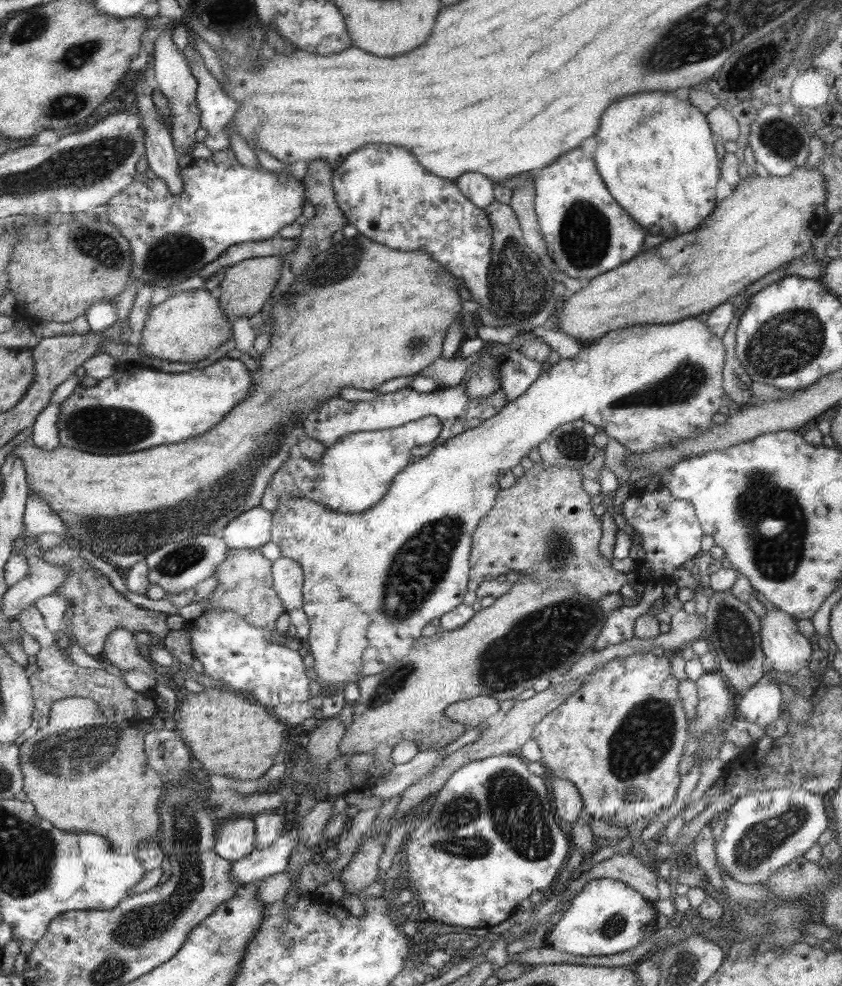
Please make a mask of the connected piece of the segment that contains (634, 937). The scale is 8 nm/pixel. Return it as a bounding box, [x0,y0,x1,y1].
[545,878,655,956]

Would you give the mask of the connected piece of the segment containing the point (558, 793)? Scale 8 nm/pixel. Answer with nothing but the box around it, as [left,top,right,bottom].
[551,776,584,825]

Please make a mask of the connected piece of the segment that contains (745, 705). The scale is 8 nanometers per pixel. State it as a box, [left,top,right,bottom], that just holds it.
[738,676,781,729]

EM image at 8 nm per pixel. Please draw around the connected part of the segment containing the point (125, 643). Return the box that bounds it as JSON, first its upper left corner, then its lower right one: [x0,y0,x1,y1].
[102,628,157,682]

